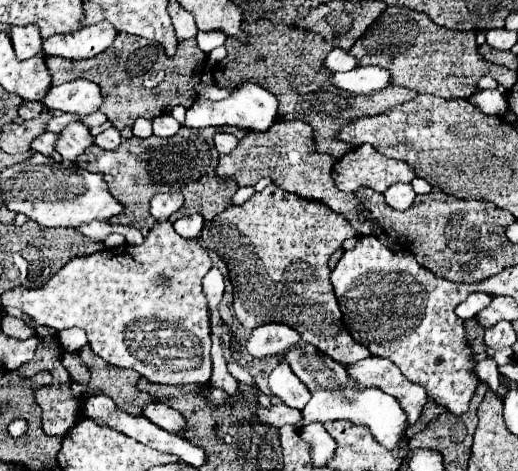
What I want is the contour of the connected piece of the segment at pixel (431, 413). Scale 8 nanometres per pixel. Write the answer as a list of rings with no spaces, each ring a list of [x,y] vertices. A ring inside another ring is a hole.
[[[428,399],[428,401],[426,401],[426,405],[422,407],[422,413],[420,413],[418,421],[408,429],[408,437],[412,437],[414,433],[422,431],[422,429],[426,427],[426,423],[430,423],[432,419],[436,419],[440,413],[442,413],[442,407],[440,407],[438,403],[434,403],[432,399]]]

